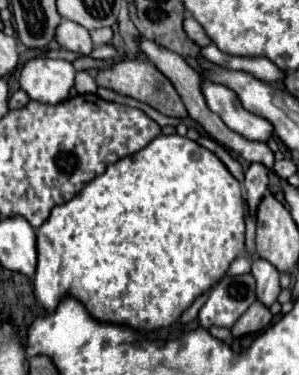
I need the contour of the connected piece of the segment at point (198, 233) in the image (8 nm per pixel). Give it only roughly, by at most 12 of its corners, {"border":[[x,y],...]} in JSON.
{"border":[[158,135],[52,209],[34,295],[172,325],[244,249],[242,185]]}

